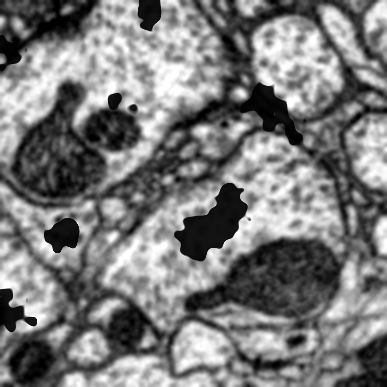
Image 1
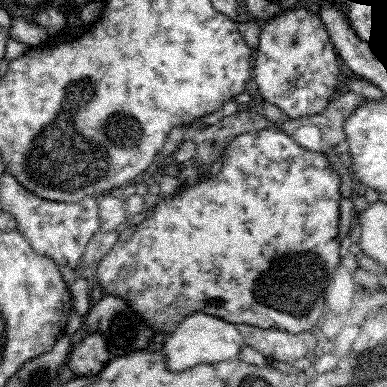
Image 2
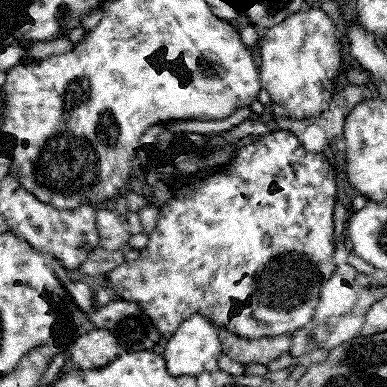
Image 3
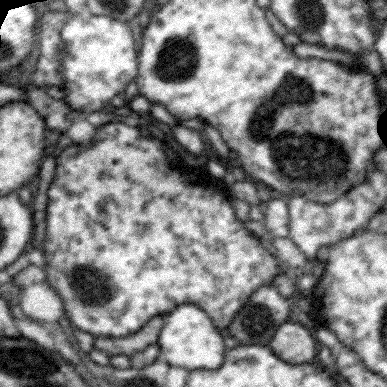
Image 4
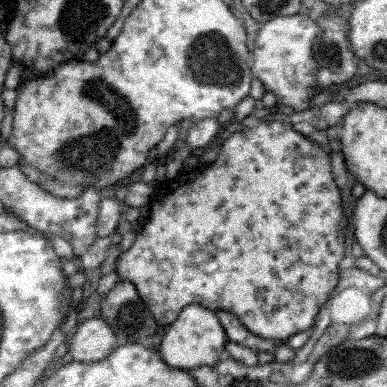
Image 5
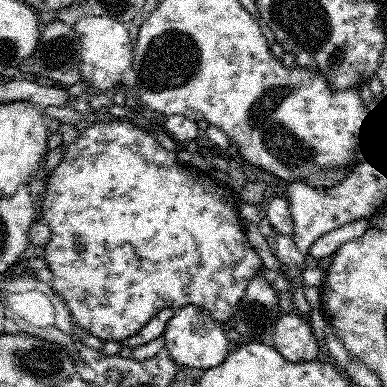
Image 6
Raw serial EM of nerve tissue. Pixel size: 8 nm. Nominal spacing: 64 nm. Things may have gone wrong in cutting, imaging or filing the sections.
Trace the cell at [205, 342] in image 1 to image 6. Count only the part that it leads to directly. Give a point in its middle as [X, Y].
[192, 339]

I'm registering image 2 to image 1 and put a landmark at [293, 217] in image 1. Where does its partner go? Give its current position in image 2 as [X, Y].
[293, 223]

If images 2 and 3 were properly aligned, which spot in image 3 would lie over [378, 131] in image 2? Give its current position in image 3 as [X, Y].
[376, 133]

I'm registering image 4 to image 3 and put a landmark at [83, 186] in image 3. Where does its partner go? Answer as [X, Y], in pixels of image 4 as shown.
[298, 182]

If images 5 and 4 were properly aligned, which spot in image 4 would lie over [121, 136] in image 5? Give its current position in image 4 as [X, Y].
[265, 136]

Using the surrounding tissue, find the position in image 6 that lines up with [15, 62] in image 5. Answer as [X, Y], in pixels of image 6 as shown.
[371, 62]

